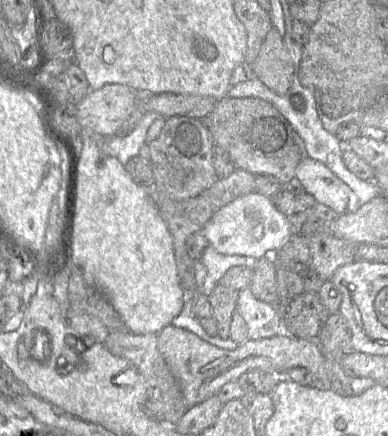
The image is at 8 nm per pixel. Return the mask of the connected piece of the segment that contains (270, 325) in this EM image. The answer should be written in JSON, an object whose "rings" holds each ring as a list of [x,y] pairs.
{"rings":[[[249,287],[238,292],[236,309],[246,323],[248,339],[269,338],[282,331],[276,307],[257,299]]]}

